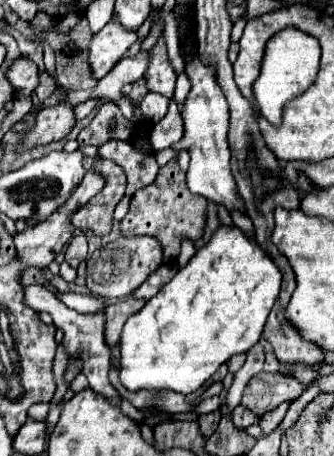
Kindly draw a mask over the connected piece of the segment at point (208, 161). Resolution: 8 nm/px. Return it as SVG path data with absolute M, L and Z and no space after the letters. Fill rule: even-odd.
M196 56L192 62L186 64L186 72L192 82L192 90L184 102L184 138L173 144L172 149L190 150L190 168L188 168L188 188L194 194L200 194L214 204L222 204L228 208L228 212L244 210L244 202L238 194L234 176L230 172L230 148L226 142L228 132L228 106L226 98L222 98L222 90L218 90L218 84L214 82L214 68L200 62Z

